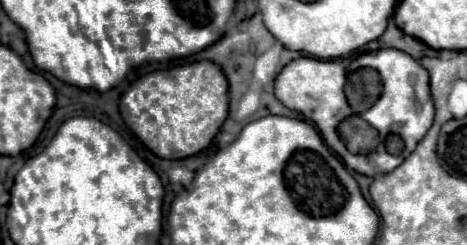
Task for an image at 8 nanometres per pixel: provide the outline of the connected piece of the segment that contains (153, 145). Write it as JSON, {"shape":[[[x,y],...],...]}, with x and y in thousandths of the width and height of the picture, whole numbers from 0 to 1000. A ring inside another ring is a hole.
{"shape":[[[452,249],[328,290],[302,314],[255,420],[272,518],[340,641],[396,649],[430,624],[465,551],[490,461],[490,347]]]}

